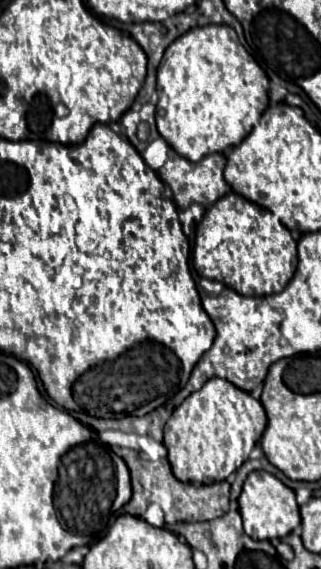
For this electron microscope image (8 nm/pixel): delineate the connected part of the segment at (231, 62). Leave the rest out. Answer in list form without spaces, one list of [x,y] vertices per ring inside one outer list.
[[[204,25],[204,27],[190,29],[188,33],[184,33],[182,37],[178,37],[166,49],[166,53],[162,57],[162,63],[158,67],[158,87],[156,87],[156,93],[158,93],[158,105],[156,105],[156,127],[158,127],[158,133],[162,135],[162,139],[178,155],[182,155],[188,161],[200,161],[202,157],[206,157],[210,153],[226,153],[230,147],[236,147],[238,143],[242,143],[242,139],[252,131],[252,127],[258,123],[258,119],[262,117],[264,109],[268,107],[268,77],[258,67],[258,63],[254,61],[254,57],[240,45],[240,41],[238,41],[238,37],[236,37],[236,33],[234,33],[232,27],[228,27],[228,25]]]

